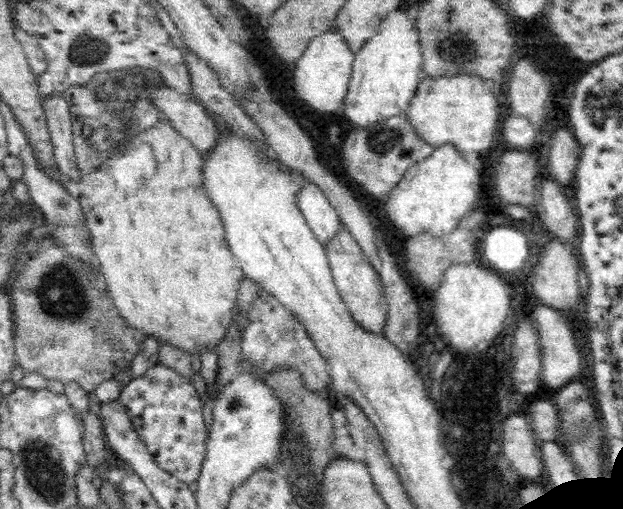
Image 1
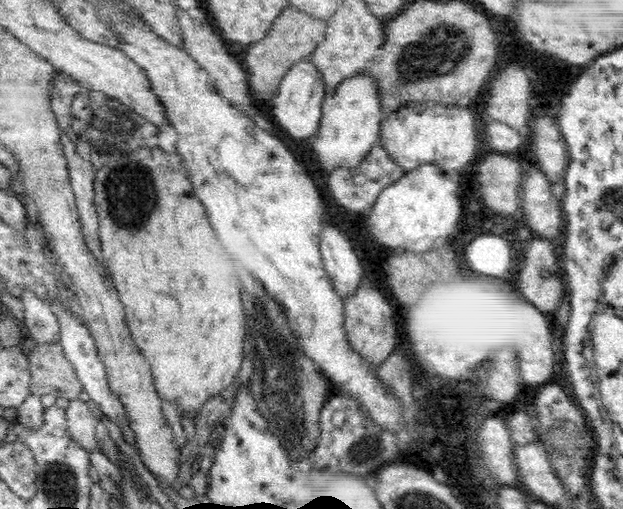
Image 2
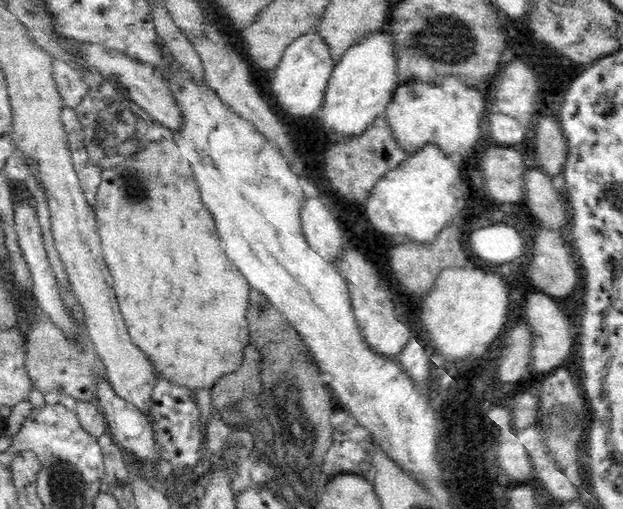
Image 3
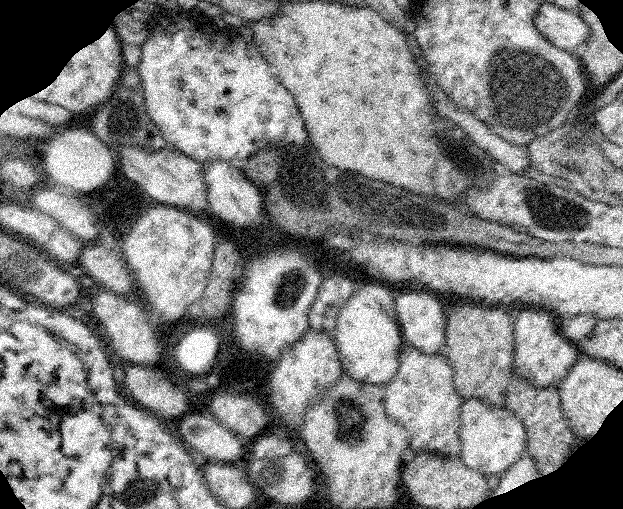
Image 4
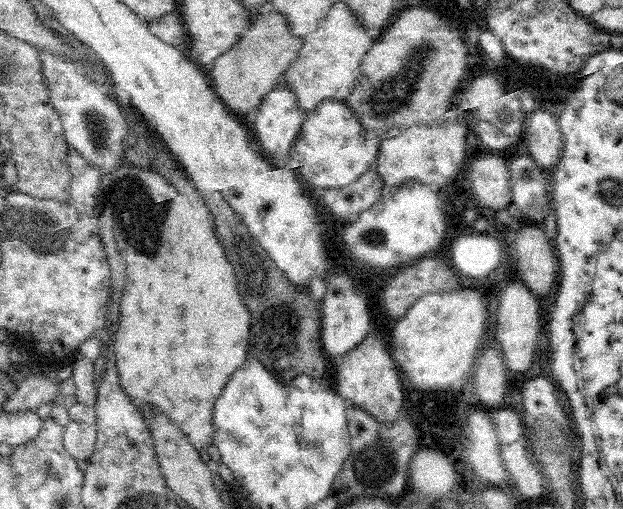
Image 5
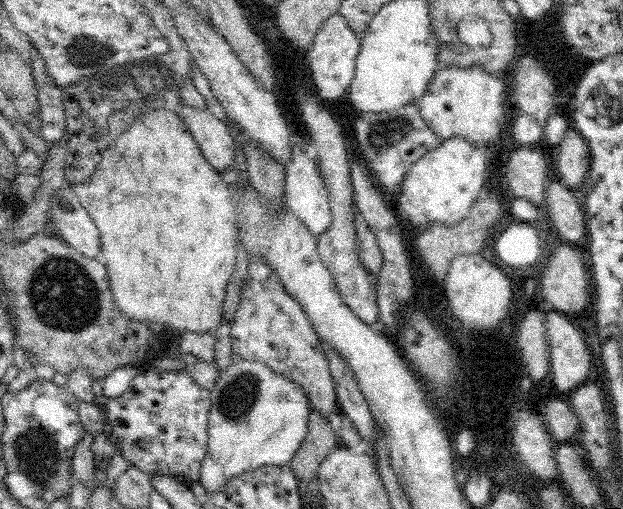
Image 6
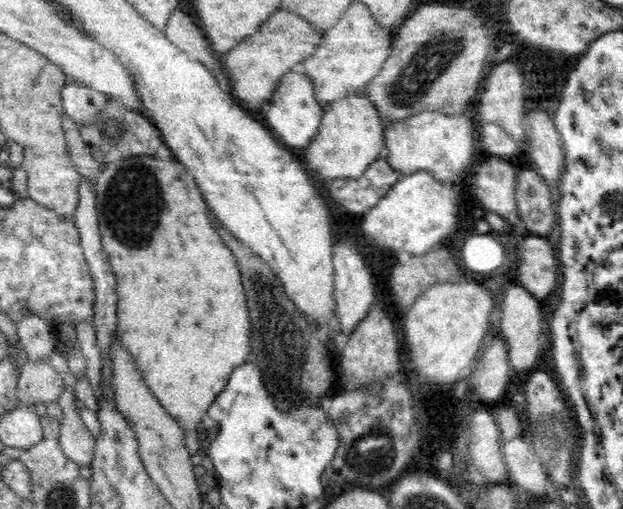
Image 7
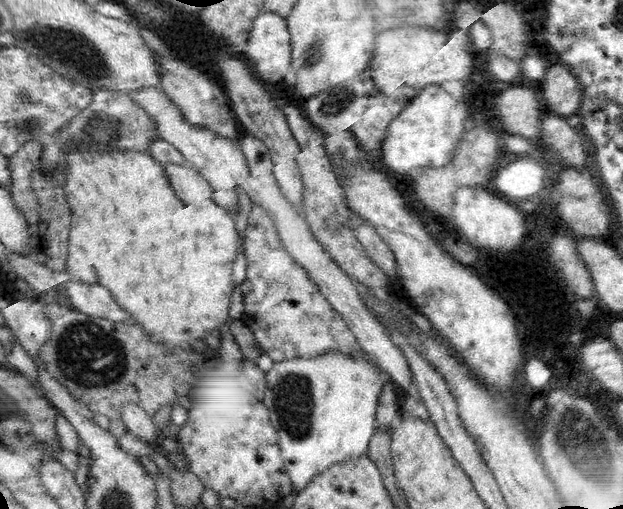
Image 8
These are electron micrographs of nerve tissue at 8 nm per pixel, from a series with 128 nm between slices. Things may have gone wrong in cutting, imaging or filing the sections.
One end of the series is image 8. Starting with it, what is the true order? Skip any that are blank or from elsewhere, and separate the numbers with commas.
8, 6, 1, 3, 2, 7, 5, 4

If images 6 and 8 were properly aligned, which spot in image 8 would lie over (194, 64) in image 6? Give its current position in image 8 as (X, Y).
(131, 106)

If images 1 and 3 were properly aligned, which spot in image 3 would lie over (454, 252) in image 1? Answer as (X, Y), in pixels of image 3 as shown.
(452, 246)

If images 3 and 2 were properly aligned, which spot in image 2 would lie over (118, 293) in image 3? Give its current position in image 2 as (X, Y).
(118, 290)

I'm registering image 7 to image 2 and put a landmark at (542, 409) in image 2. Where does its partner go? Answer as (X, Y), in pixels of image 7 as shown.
(540, 399)

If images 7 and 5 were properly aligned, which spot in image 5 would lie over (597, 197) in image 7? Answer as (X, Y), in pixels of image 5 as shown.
(599, 185)

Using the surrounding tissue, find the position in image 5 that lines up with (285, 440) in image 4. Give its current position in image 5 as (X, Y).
(464, 132)

